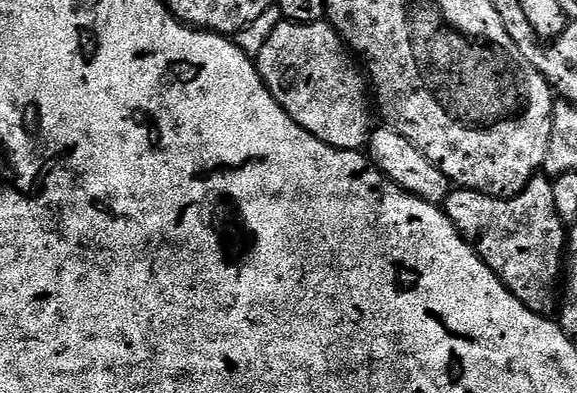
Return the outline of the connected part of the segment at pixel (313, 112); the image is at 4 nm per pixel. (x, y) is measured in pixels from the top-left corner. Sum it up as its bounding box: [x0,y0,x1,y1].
[256,22,372,150]

